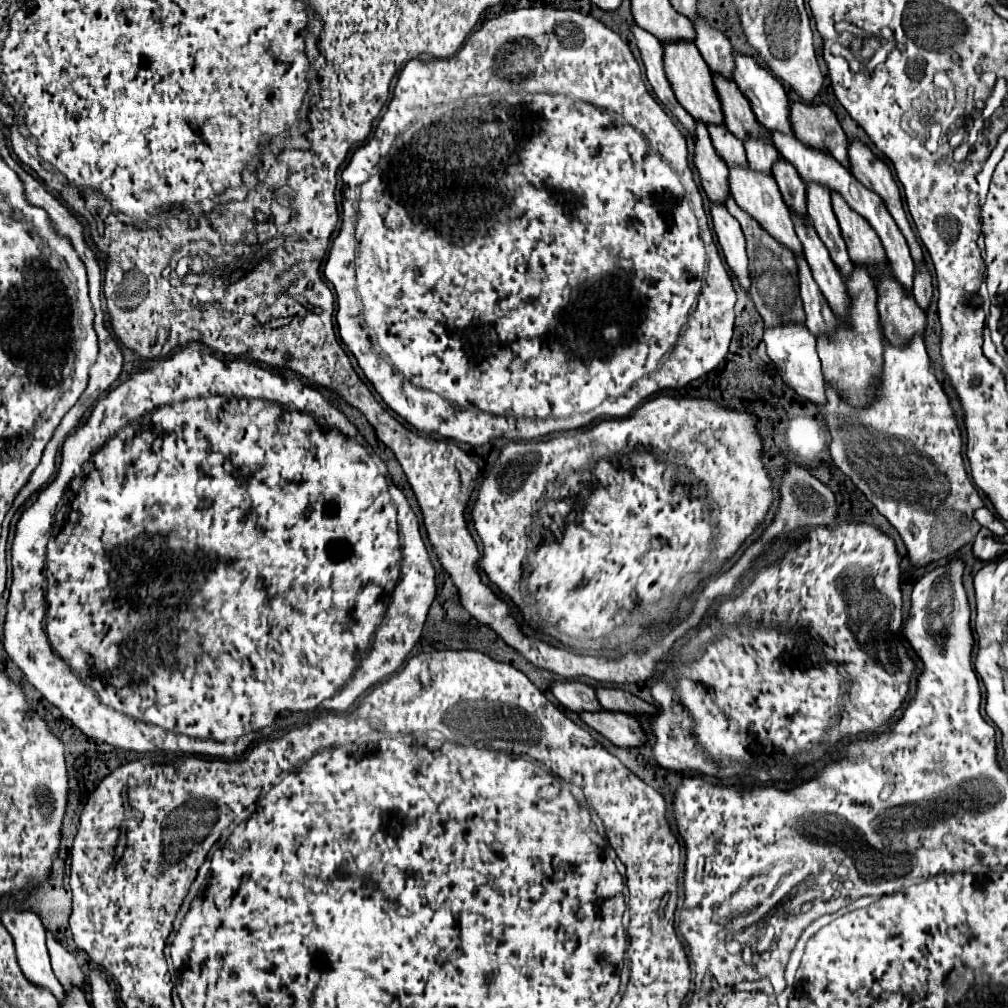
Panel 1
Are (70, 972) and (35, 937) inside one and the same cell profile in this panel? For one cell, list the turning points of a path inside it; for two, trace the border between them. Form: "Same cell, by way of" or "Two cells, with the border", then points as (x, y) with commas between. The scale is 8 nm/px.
Two cells, with the border (46, 931), (46, 947), (48, 948), (48, 953), (50, 956), (50, 963), (53, 972), (57, 977), (57, 980), (61, 982), (66, 991)

